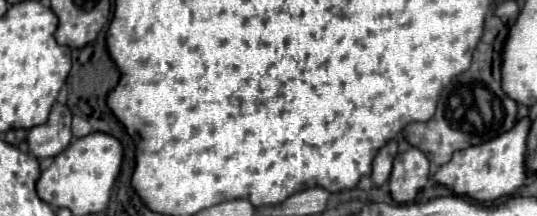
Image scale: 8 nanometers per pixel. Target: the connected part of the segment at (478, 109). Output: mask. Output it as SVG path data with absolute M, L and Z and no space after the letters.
M486 18L484 36L474 50L472 66L444 88L436 114L428 122L412 122L404 128L404 138L414 148L424 150L434 166L446 164L456 150L484 144L514 126L518 104L500 88L500 60L506 34L508 28L502 20Z

